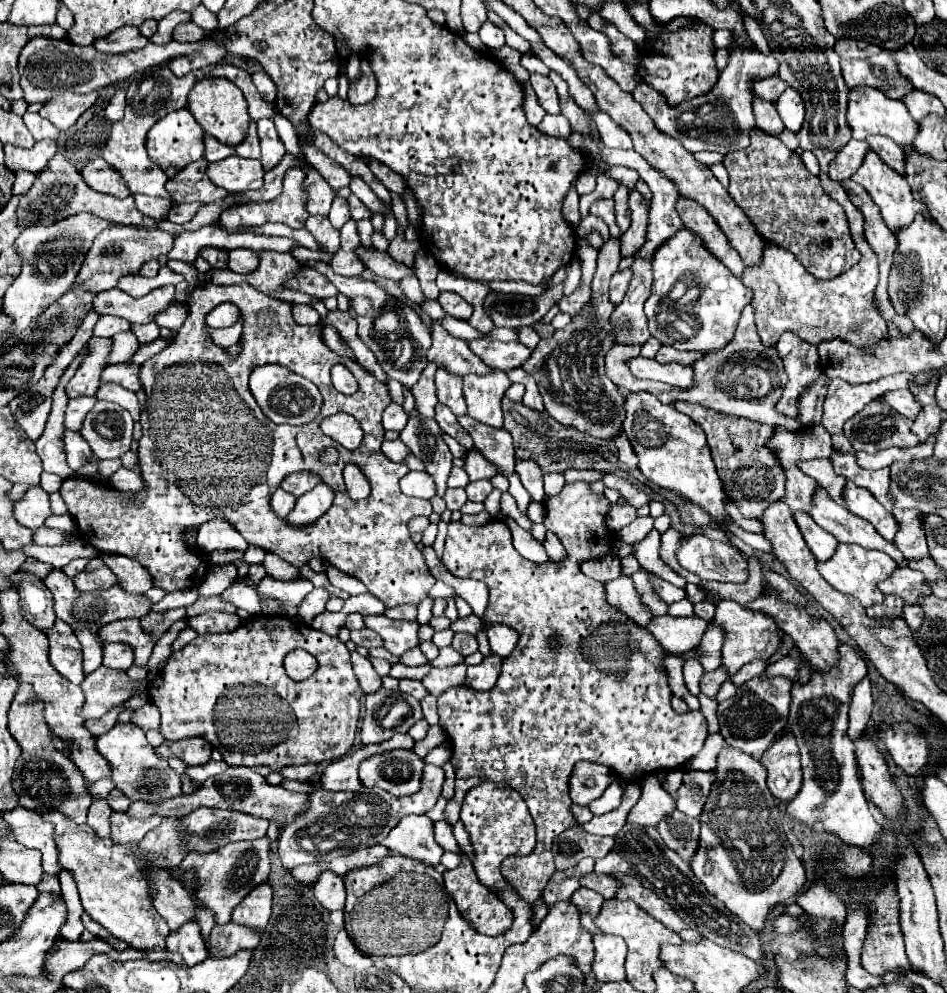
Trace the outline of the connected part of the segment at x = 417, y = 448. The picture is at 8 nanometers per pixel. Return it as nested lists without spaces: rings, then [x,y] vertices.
[[[410,418],[406,428],[400,432],[400,440],[410,448],[414,456],[418,456],[426,472],[434,478],[438,494],[446,492],[446,480],[452,468],[452,454],[442,442],[442,430],[434,418]]]

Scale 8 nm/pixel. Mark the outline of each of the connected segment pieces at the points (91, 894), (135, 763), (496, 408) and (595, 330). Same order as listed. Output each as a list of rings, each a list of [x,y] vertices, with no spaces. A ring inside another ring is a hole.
[[[46,812],[40,816],[44,822],[54,824],[54,840],[56,840],[56,848],[58,848],[58,862],[60,862],[62,870],[72,872],[74,882],[76,882],[78,892],[80,892],[84,912],[92,920],[102,924],[108,932],[112,932],[118,940],[128,942],[132,948],[146,950],[148,958],[150,958],[150,952],[160,952],[164,948],[167,924],[160,914],[154,910],[154,906],[150,906],[150,886],[146,880],[146,870],[157,866],[168,871],[168,869],[173,870],[176,866],[180,866],[180,862],[184,860],[187,854],[187,846],[180,842],[180,838],[186,834],[184,828],[180,826],[180,820],[176,820],[176,818],[174,820],[172,818],[162,820],[162,824],[158,828],[150,830],[150,834],[146,834],[146,838],[138,846],[114,846],[110,842],[110,838],[100,838],[88,824],[76,824],[60,812]]]
[[[116,724],[110,732],[96,738],[98,752],[108,760],[112,768],[112,780],[118,790],[122,790],[132,802],[144,800],[144,802],[162,802],[166,798],[180,796],[180,776],[170,770],[168,762],[160,756],[156,756],[154,748],[148,744],[144,732],[134,724]]]
[[[492,370],[488,376],[464,376],[463,393],[468,404],[468,416],[486,426],[502,428],[502,398],[510,386],[510,378],[500,370]]]
[[[610,236],[598,252],[598,268],[592,280],[592,304],[586,306],[582,314],[571,318],[564,329],[555,330],[550,340],[540,340],[532,356],[522,364],[522,368],[538,382],[540,394],[546,402],[546,412],[556,422],[602,440],[612,440],[616,434],[620,434],[626,418],[624,394],[606,378],[604,372],[604,356],[612,348],[610,314],[614,310],[608,300],[608,282],[618,270],[620,260],[620,240]],[[579,329],[582,329],[580,354],[564,346],[564,342],[569,341],[573,332]]]

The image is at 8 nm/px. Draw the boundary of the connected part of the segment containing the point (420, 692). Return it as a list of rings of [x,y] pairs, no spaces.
[[[400,680],[400,690],[414,696],[416,700],[422,700],[424,696],[428,696],[428,690],[424,688],[424,684],[416,680]]]

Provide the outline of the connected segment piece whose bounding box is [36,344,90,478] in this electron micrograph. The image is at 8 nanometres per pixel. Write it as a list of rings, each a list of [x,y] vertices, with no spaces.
[[[88,344],[78,352],[74,362],[70,362],[70,366],[64,370],[64,374],[54,390],[54,402],[52,402],[52,412],[46,422],[46,430],[44,430],[42,438],[36,442],[36,450],[42,460],[44,470],[54,472],[60,478],[76,476],[76,472],[70,470],[70,466],[66,464],[66,454],[64,454],[64,410],[68,404],[64,388],[66,388],[68,380],[74,376],[76,368],[82,364],[82,358],[86,358],[86,354],[90,354]]]

